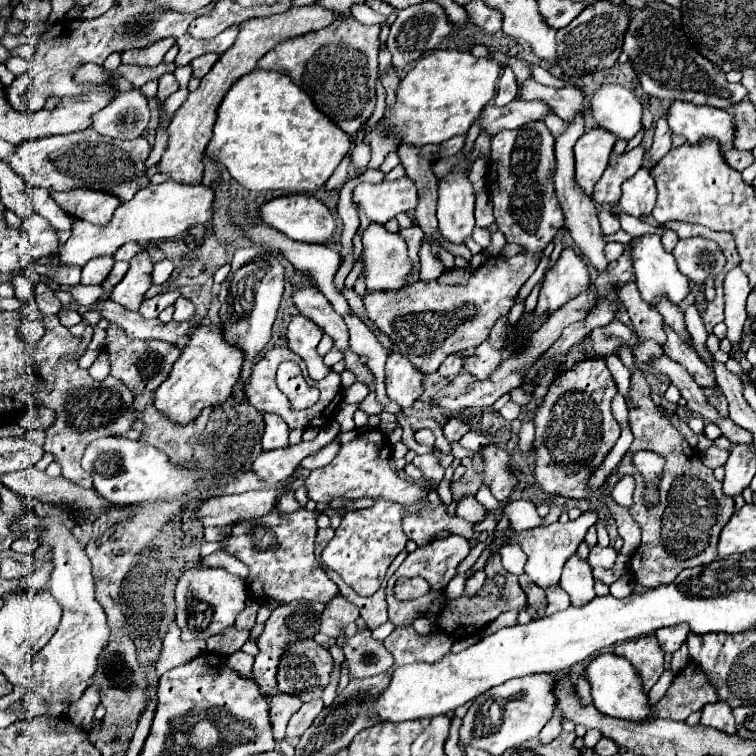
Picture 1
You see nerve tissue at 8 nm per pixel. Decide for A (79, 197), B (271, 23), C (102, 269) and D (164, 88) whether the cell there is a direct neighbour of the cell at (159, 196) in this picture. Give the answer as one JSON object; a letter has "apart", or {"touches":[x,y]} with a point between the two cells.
{"A":{"touches":[96,223]},"B":{"touches":[182,183]},"C":{"touches":[96,256]},"D":"apart"}

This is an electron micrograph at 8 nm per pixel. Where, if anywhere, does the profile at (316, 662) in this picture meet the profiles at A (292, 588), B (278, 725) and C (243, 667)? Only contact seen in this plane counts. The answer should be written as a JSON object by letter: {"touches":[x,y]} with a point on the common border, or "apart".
{"A":"apart","B":{"touches":[290,695]},"C":"apart"}

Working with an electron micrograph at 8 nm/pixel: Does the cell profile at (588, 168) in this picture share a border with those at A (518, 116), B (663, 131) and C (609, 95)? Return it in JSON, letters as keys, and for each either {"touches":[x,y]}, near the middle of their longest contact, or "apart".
{"A":"apart","B":"apart","C":{"touches":[608,131]}}

